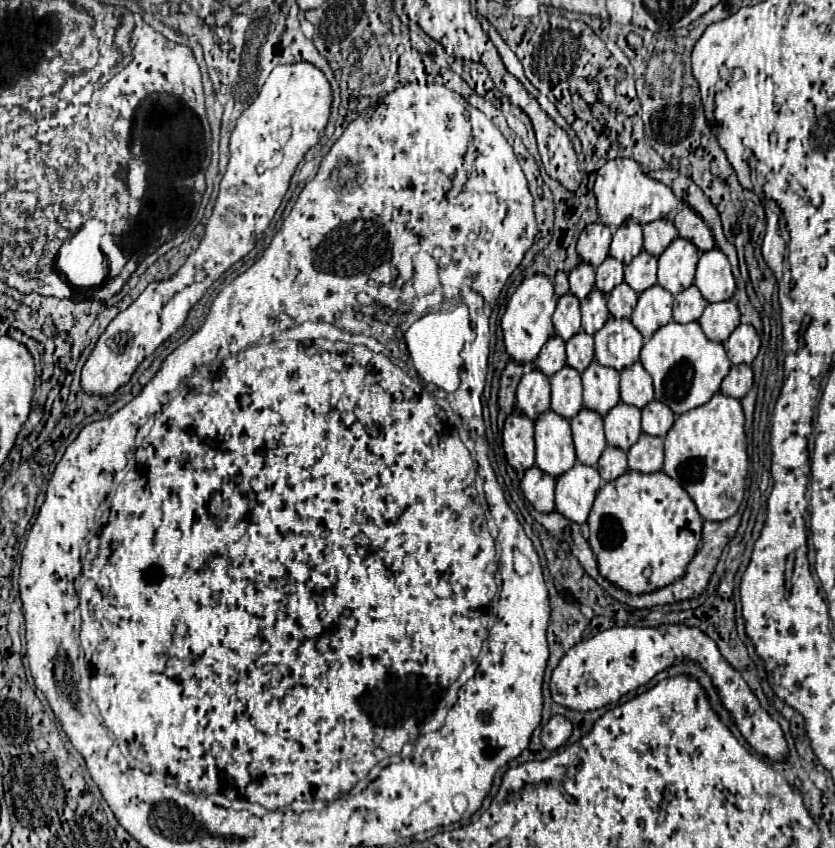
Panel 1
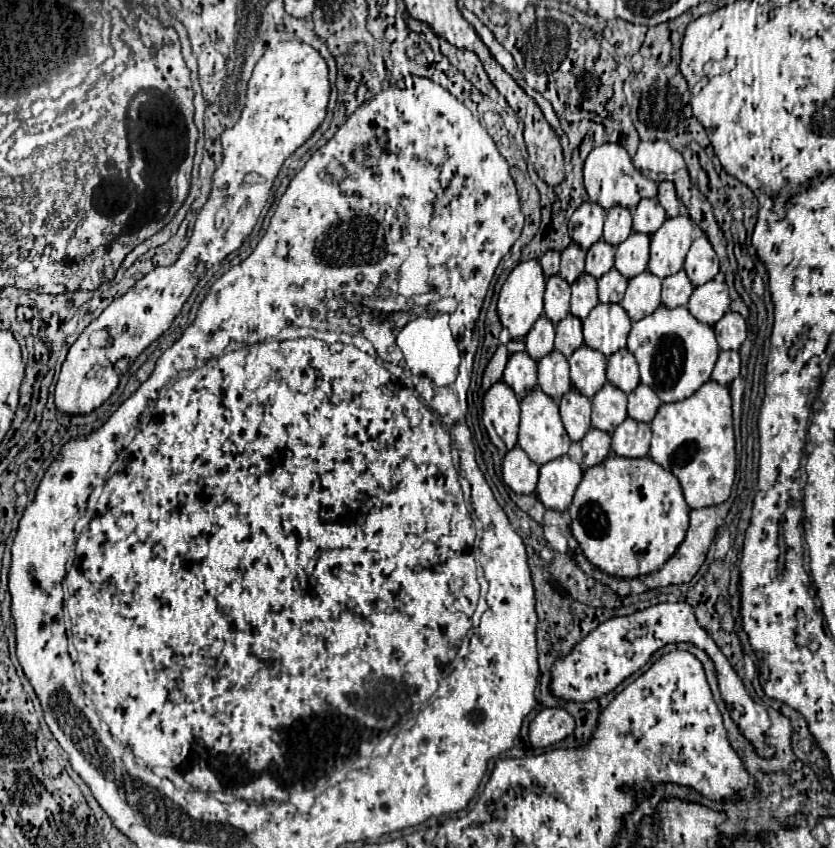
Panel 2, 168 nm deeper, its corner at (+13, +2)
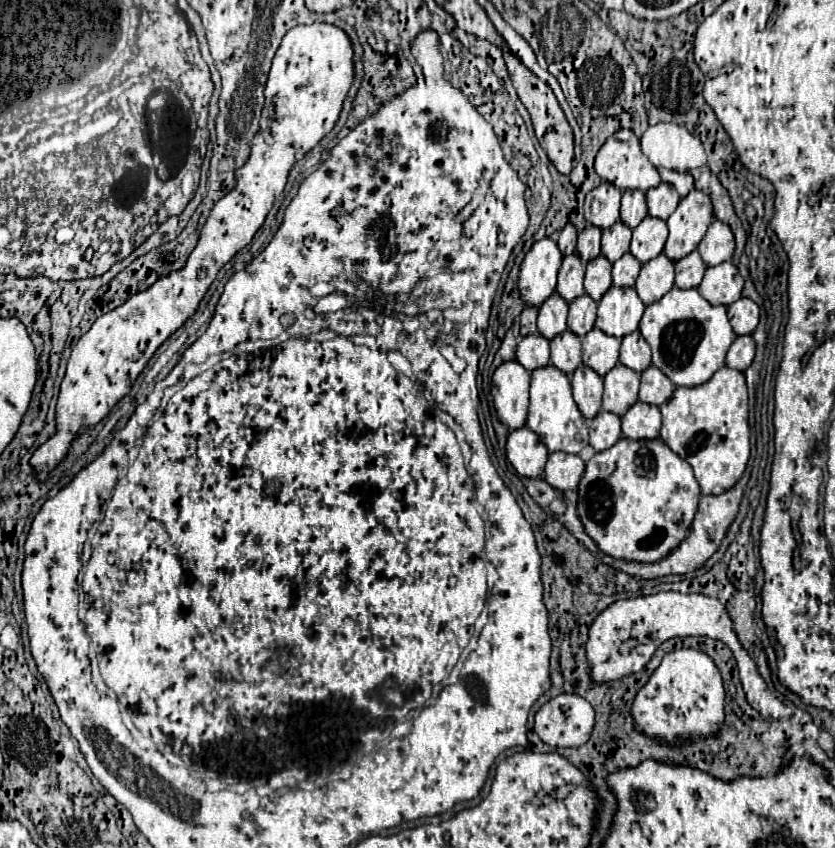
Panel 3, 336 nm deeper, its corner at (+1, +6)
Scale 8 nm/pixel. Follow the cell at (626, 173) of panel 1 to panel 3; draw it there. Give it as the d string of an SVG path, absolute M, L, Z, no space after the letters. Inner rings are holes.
M619 129L619 133L613 133L603 143L603 147L599 149L599 153L595 157L595 171L597 171L597 175L603 181L611 181L621 191L625 191L625 189L641 189L641 191L647 191L647 189L657 187L661 183L661 177L659 177L657 169L641 153L639 139L635 137L635 133L631 129Z

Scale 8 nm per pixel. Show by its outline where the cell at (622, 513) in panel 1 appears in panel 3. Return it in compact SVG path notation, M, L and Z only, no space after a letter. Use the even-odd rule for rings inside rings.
M621 437L613 447L605 449L605 451L599 451L595 453L587 467L585 467L585 473L579 481L579 503L577 503L577 513L585 525L585 531L589 533L589 537L599 545L599 549L611 557L617 557L617 559L627 559L627 561L641 561L641 563L649 563L649 561L659 561L661 557L665 557L665 553L669 553L669 549L675 549L687 535L689 531L689 525L693 523L693 517L697 513L697 505L699 505L699 497L701 497L701 489L699 489L699 483L693 475L693 467L681 459L677 453L673 453L659 437L653 439L653 441L635 441L635 439L627 439L627 437Z

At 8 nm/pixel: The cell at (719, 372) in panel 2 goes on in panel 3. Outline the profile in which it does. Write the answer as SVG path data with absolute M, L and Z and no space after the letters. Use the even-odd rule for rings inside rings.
M737 335L727 351L725 365L731 369L737 369L737 371L745 371L751 365L753 357L755 357L753 337L751 335Z

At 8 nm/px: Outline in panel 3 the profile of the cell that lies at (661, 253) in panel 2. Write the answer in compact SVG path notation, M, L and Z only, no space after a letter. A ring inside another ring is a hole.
M697 189L689 191L689 195L679 201L677 209L667 219L669 239L665 243L665 255L671 261L677 261L685 257L685 253L697 249L713 219L711 197Z

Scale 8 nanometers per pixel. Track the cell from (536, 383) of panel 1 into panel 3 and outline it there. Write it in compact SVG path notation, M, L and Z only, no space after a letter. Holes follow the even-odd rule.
M539 333L525 335L517 345L517 361L525 365L527 371L549 365L549 341Z

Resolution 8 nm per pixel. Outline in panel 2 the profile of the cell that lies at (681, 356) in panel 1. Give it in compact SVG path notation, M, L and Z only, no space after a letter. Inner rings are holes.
M659 307L649 317L633 323L627 349L637 359L641 383L651 387L663 403L677 403L691 397L701 385L709 381L719 355L713 327L699 323L687 311L687 307L681 309Z

